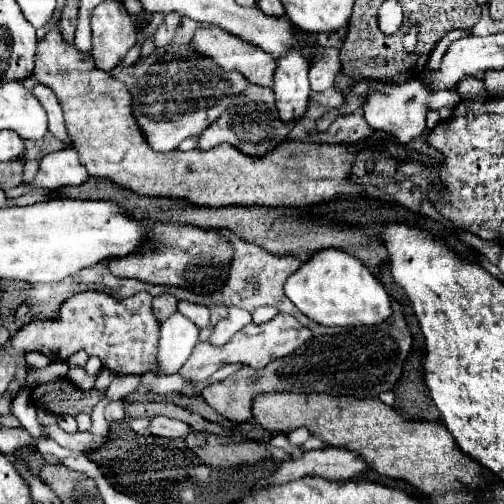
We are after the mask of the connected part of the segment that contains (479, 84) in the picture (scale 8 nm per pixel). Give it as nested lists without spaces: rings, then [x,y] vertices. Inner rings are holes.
[[[465,79],[461,81],[459,85],[459,95],[465,99],[465,97],[471,97],[471,99],[483,99],[487,97],[487,91],[485,91],[485,85],[483,81],[477,81],[477,79]]]

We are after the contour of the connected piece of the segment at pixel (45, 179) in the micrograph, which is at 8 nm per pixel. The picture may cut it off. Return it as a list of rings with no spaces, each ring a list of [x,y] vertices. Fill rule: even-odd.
[[[59,149],[59,151],[43,155],[35,181],[31,185],[17,187],[17,191],[21,191],[21,195],[23,195],[35,187],[59,189],[59,187],[67,187],[67,185],[83,185],[87,179],[89,179],[89,173],[85,171],[85,167],[81,167],[77,151]]]

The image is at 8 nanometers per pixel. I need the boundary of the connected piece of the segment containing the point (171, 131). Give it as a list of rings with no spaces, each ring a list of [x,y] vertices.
[[[179,45],[163,51],[147,73],[135,81],[133,119],[145,131],[153,151],[171,151],[183,139],[201,135],[233,103],[249,83],[241,73],[217,67],[209,57],[197,55],[191,45]]]

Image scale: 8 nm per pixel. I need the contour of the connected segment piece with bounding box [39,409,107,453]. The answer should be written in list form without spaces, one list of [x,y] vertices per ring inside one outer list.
[[[39,409],[39,421],[43,423],[45,427],[45,433],[55,439],[61,447],[65,449],[71,449],[71,451],[81,451],[81,453],[87,453],[87,451],[93,451],[93,449],[99,449],[101,445],[105,445],[105,437],[97,437],[97,435],[91,435],[91,433],[65,433],[63,429],[57,427],[55,423],[55,415],[49,413],[49,411],[41,411]]]

